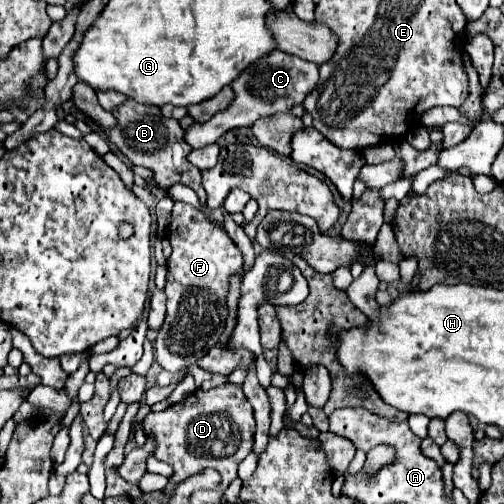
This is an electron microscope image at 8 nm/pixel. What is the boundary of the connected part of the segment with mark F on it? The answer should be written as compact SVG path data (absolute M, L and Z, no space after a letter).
M177 201L173 205L171 223L167 227L167 239L171 241L173 253L167 261L167 317L155 339L155 359L157 363L171 373L187 373L189 365L197 363L211 345L215 345L223 333L223 325L227 323L227 289L233 275L243 273L243 255L237 245L223 233L219 227L209 223L199 209L189 203Z

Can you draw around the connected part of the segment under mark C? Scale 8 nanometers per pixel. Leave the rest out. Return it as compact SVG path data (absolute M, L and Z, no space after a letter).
M273 49L271 53L267 53L267 57L261 57L259 61L247 65L247 69L243 69L243 73L239 73L239 77L231 83L235 91L235 99L231 101L231 105L215 113L209 121L193 123L191 127L187 127L185 141L193 149L199 149L199 147L215 143L225 131L251 127L261 117L269 117L279 111L291 111L295 105L301 105L305 101L309 91L317 85L317 79L319 79L319 71L315 63L309 63L309 61L303 61L301 57Z

